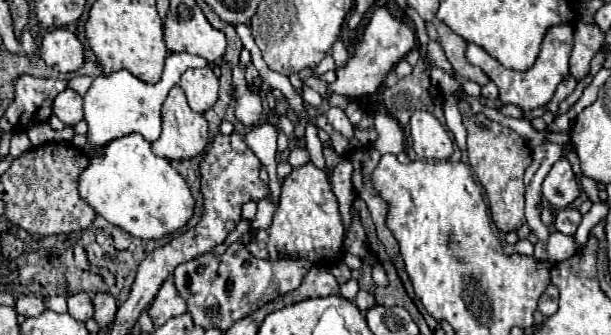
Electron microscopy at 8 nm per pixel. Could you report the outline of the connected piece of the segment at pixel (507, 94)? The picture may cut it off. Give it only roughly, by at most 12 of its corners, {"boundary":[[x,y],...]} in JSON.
{"boundary":[[552,26],[536,64],[506,70],[486,50],[466,56],[524,112],[548,104],[568,76],[572,26]]}

